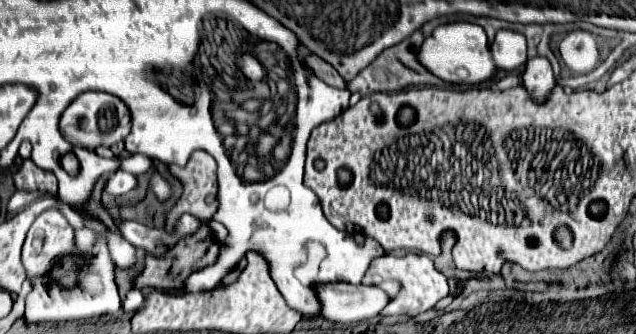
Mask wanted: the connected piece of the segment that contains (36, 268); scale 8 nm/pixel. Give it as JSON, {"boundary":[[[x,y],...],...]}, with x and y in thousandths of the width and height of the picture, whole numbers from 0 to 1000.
{"boundary":[[[75,626],[69,632],[47,680],[44,704],[41,704],[41,722],[38,722],[38,740],[35,740],[35,787],[38,787],[38,805],[41,805],[41,838],[35,850],[35,862],[27,889],[38,895],[38,931],[39,931],[39,895],[44,877],[50,868],[50,850],[47,835],[50,829],[60,829],[60,823],[69,823],[79,811],[79,799],[85,793],[88,775],[107,763],[113,746],[116,746],[119,722],[116,722],[116,686],[113,674],[107,668],[107,656],[91,632],[91,626]]]}

